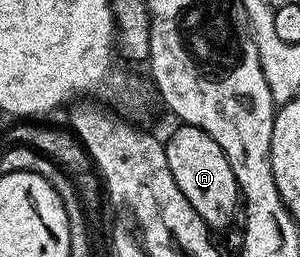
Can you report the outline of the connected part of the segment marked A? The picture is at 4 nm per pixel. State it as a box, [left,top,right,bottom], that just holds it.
[165,124,240,232]

